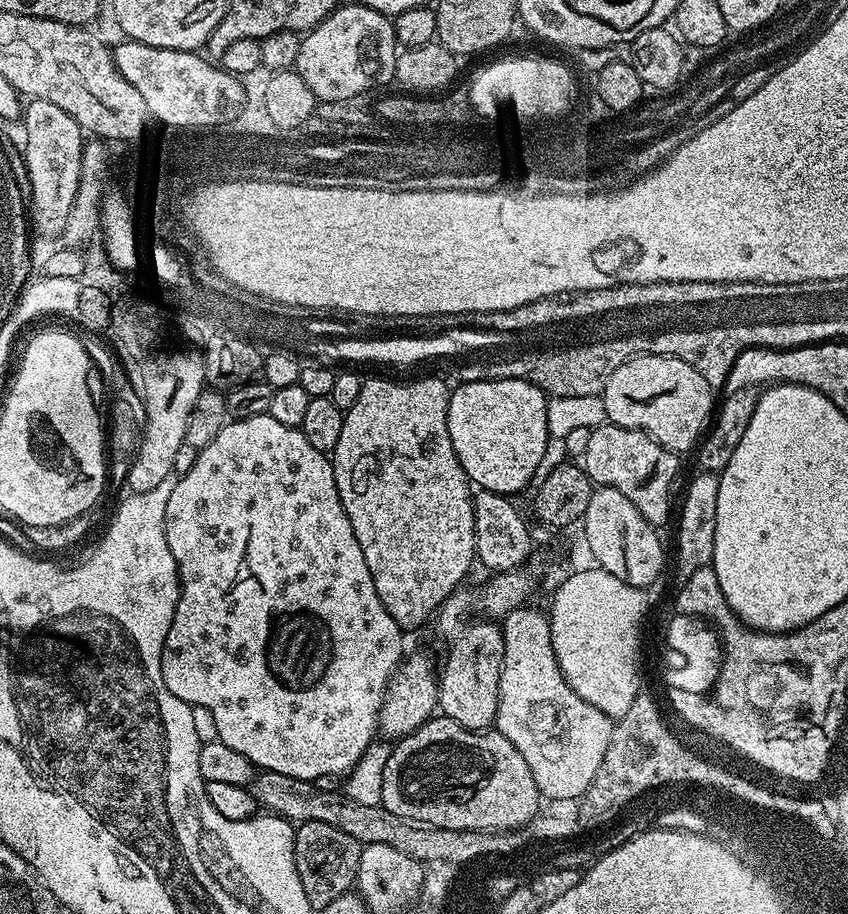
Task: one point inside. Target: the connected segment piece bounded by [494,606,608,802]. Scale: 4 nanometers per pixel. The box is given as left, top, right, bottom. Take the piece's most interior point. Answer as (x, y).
(562, 738)

